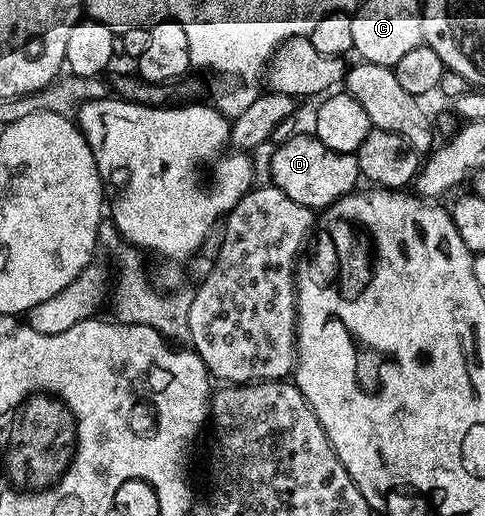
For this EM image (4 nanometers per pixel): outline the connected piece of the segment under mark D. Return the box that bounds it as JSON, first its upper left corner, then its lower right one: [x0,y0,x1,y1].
[270,134,359,209]

